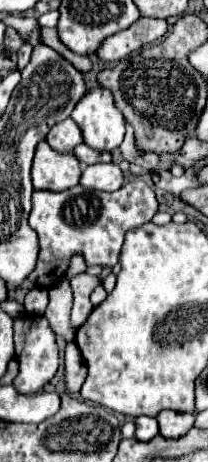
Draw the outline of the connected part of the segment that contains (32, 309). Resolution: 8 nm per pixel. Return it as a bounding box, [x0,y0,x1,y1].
[25,287,47,315]

